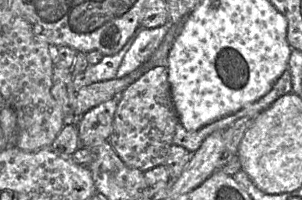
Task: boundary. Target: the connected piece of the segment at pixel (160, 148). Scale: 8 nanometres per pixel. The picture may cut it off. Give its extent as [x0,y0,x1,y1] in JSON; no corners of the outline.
[108,65,179,172]

